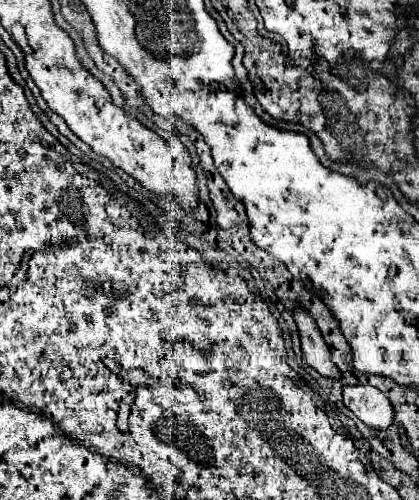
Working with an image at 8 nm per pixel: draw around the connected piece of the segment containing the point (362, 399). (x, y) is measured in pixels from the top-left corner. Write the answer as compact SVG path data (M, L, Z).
M345 385L343 403L369 427L383 429L393 423L395 411L389 399L371 385Z

